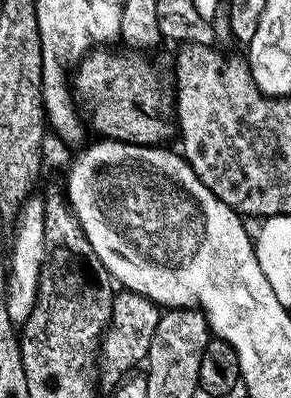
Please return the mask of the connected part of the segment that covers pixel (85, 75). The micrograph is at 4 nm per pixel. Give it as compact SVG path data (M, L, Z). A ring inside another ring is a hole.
M94 48L77 63L71 74L71 90L76 105L90 127L98 130L102 139L117 139L132 142L135 145L156 146L165 144L175 134L171 121L171 98L165 95L165 86L161 83L161 74L144 58L141 52L116 54L113 48Z

